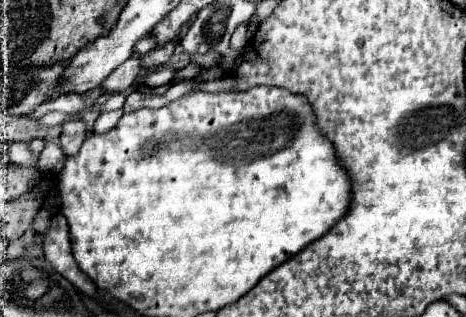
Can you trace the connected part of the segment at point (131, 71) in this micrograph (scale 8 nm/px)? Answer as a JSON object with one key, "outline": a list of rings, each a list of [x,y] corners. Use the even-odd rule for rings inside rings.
{"outline":[[[133,54],[119,68],[115,68],[103,82],[105,92],[127,92],[141,72],[141,54]]]}

